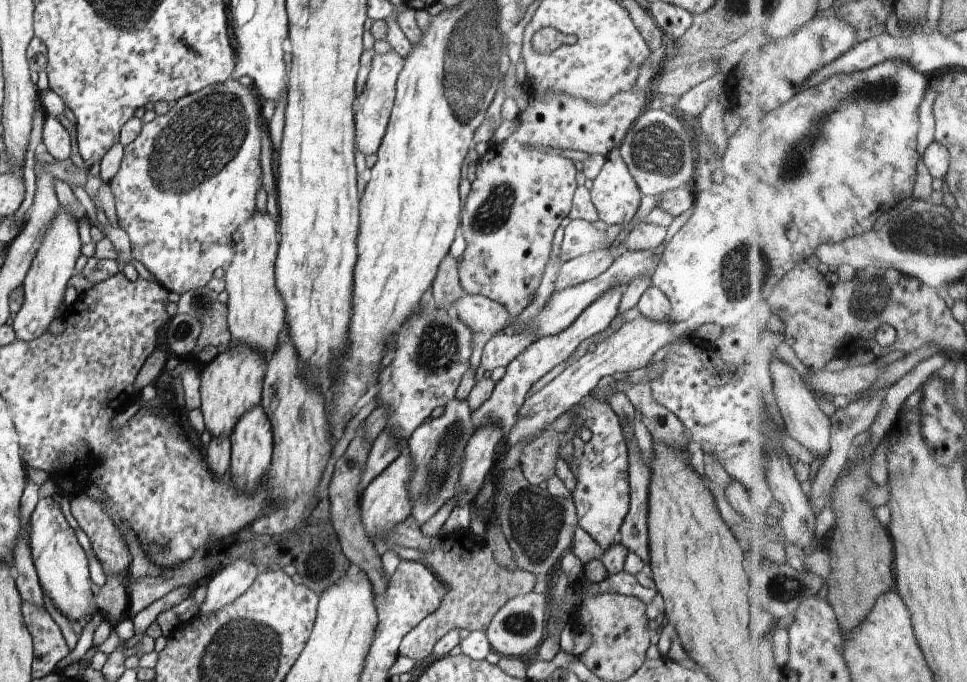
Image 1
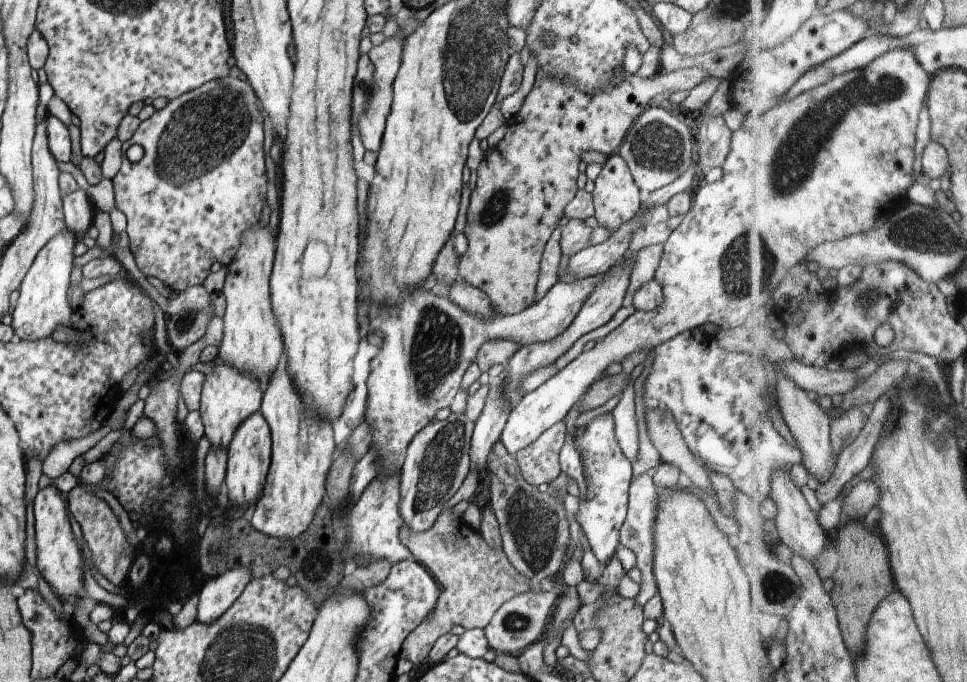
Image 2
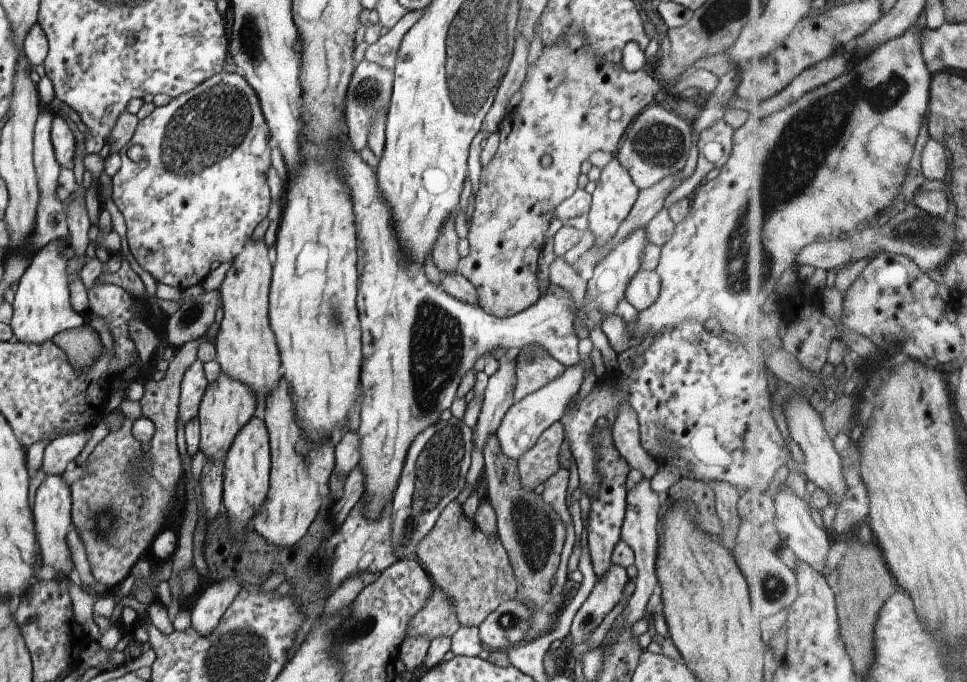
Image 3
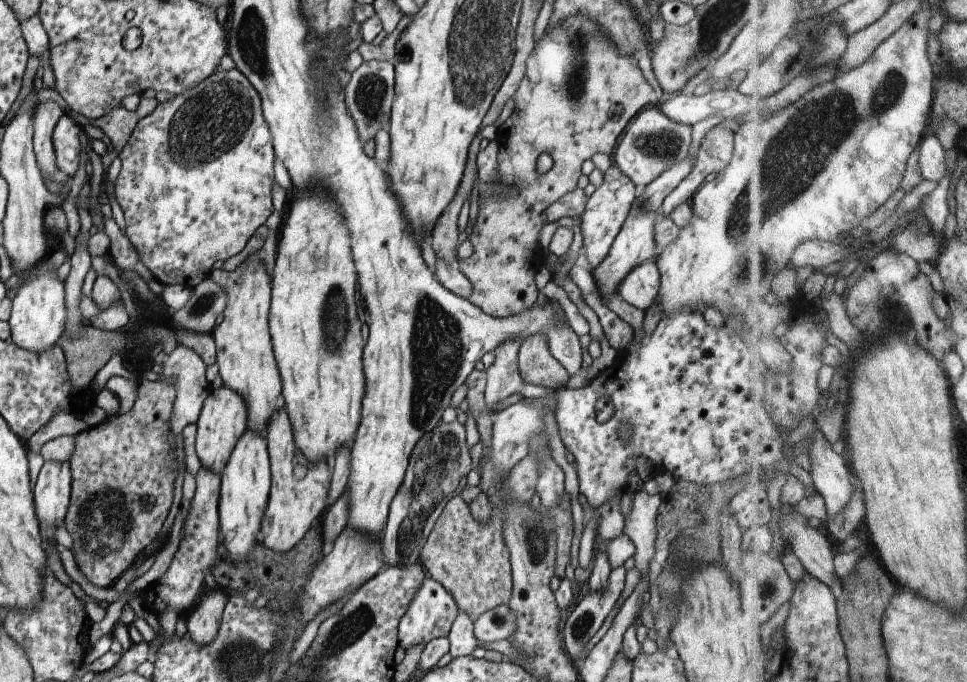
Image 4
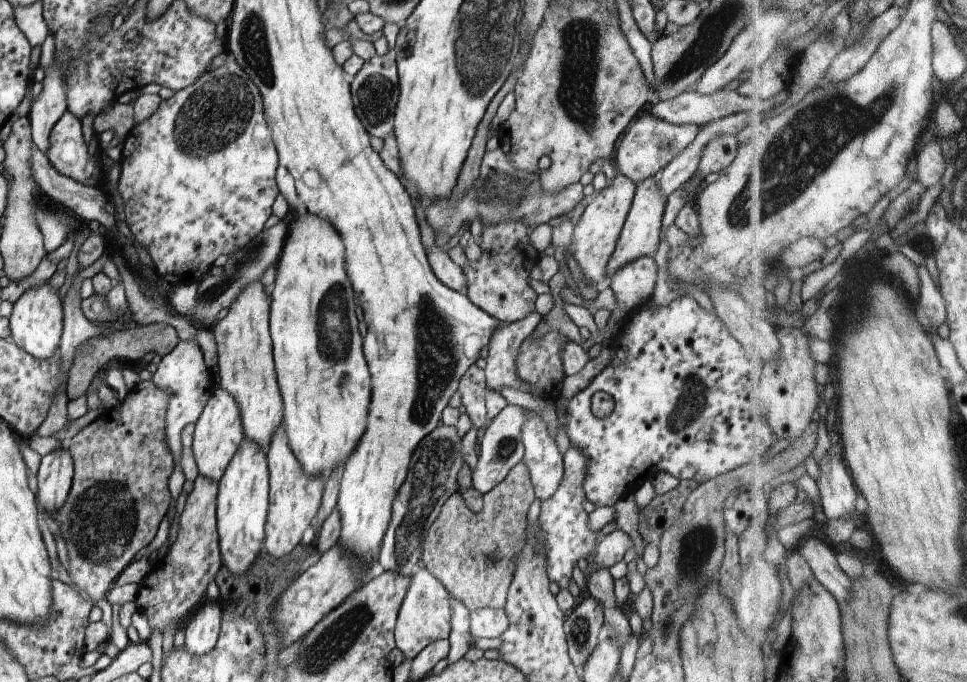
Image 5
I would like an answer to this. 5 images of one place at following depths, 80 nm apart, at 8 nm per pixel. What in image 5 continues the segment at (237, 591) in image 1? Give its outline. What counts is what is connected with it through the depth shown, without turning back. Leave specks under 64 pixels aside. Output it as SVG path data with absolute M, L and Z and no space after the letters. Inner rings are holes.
M209 599L204 602L183 627L186 652L192 656L204 656L212 652L219 638L222 621L220 606Z

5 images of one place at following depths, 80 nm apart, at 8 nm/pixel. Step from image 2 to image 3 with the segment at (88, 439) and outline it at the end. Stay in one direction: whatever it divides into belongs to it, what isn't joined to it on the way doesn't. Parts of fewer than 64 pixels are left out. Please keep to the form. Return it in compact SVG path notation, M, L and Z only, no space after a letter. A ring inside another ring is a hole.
M90 430L70 433L54 438L45 446L42 454L42 470L47 475L61 475L70 468L74 459L91 438Z

